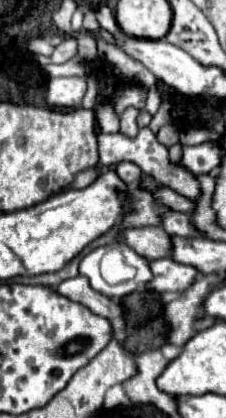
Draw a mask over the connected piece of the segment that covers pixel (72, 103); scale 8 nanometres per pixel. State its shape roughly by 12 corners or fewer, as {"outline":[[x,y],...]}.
{"outline":[[51,77],[47,103],[79,109],[87,83],[83,77]]}

